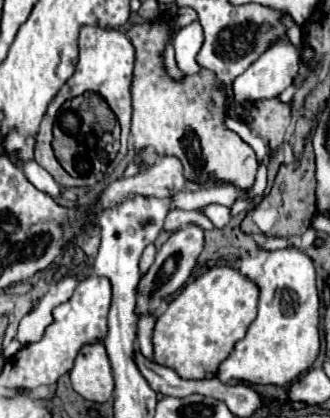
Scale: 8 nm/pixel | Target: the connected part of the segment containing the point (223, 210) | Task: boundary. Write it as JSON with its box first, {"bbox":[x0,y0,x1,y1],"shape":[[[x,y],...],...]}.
{"bbox":[199,204,229,228],"shape":[[[209,204],[205,206],[203,210],[199,210],[203,216],[207,216],[213,226],[217,228],[223,228],[227,222],[229,222],[229,208],[227,206],[221,206],[221,204]]]}

